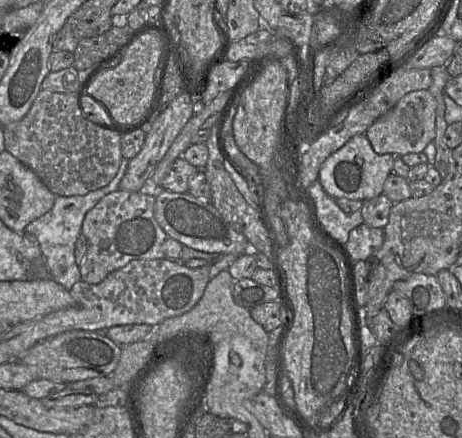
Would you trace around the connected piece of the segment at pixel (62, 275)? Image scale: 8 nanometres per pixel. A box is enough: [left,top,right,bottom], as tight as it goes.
[23,158,129,291]

